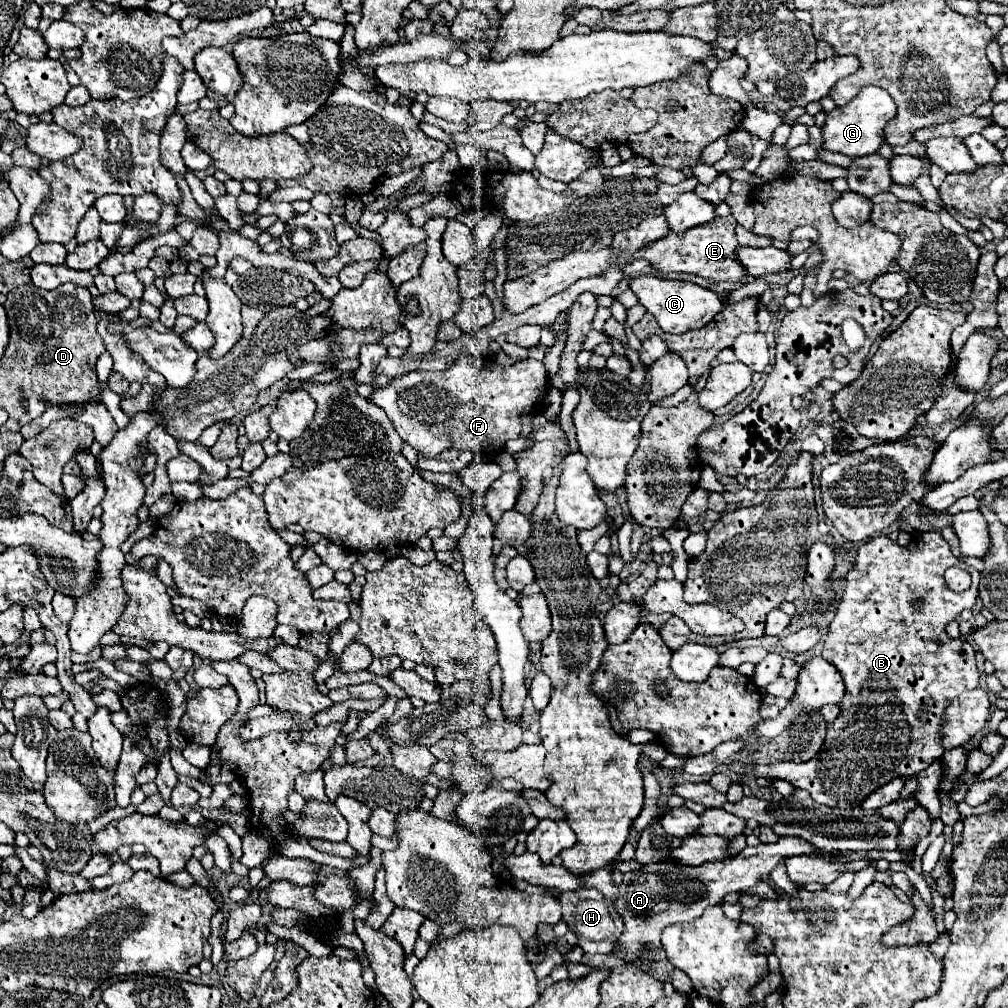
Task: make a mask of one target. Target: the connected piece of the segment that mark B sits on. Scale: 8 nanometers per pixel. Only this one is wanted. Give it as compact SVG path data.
M935 530L919 534L907 546L899 546L887 536L877 536L859 546L855 566L847 574L843 598L829 624L821 654L843 676L847 692L841 702L841 714L827 726L825 742L815 758L803 764L779 762L775 766L750 766L755 776L787 780L795 788L807 790L811 798L823 806L857 808L867 794L875 792L889 780L901 774L921 772L933 760L941 760L945 748L941 748L939 736L945 704L949 704L953 696L979 686L973 646L953 640L945 632L945 626L955 620L961 610L975 606L979 572L975 568L967 568L973 582L963 594L955 594L943 580L945 570L951 566L961 566L961 562L951 554L945 538Z

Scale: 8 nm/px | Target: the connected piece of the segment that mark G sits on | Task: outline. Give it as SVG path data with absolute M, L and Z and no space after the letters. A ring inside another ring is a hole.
M867 86L849 104L839 106L827 114L827 122L821 128L823 130L823 148L847 154L851 158L873 154L883 144L885 124L889 124L889 120L893 120L893 116L897 116L897 106L895 106L893 98L877 86Z

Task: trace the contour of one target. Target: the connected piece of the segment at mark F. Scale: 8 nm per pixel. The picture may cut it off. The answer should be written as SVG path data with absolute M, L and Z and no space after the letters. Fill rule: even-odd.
M459 356L455 364L443 372L409 372L389 380L389 384L383 388L377 386L371 394L371 402L387 412L397 434L403 438L403 442L411 444L421 458L435 458L439 456L439 452L451 448L497 454L501 452L507 440L515 440L521 436L523 412L537 406L547 386L549 386L549 376L543 362L527 358L503 366L491 358Z

